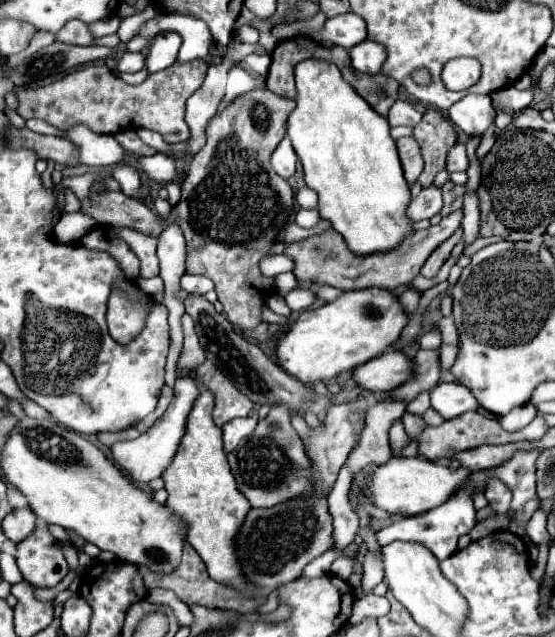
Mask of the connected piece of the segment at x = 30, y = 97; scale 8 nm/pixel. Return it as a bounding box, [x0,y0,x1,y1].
[18,60,208,144]

